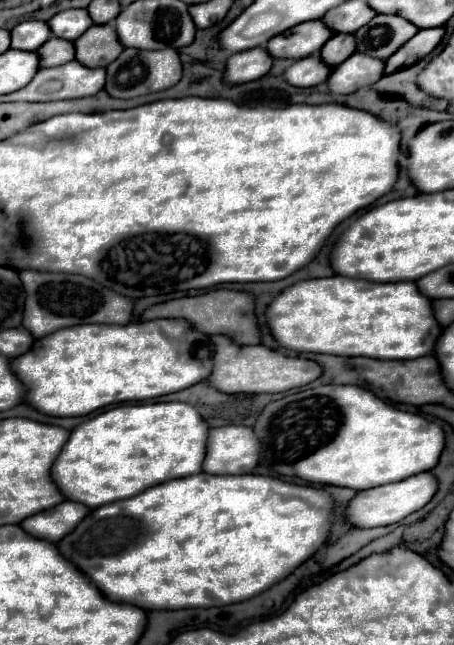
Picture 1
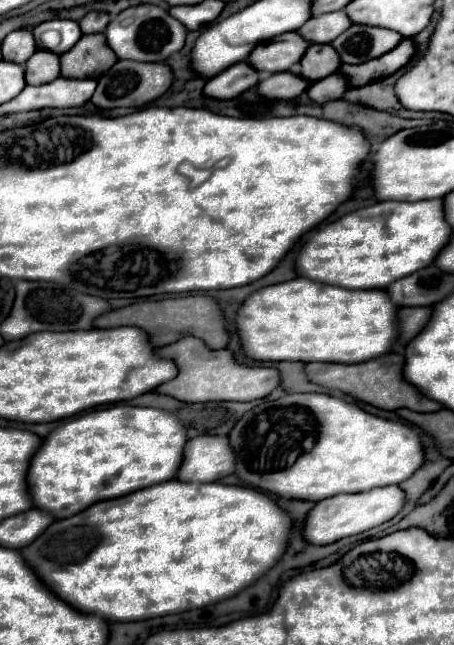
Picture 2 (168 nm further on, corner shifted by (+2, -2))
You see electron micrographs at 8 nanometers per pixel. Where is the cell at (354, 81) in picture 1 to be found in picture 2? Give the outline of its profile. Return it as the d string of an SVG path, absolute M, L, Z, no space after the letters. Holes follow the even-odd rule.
M336 73L336 75L328 75L328 79L320 79L320 83L310 83L306 93L312 101L326 103L326 101L340 99L346 89L348 89L348 79Z

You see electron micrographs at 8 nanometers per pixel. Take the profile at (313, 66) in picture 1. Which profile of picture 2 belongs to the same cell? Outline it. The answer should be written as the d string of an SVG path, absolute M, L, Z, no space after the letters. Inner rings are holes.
M292 71L274 73L256 85L258 95L262 95L266 99L278 99L278 101L294 99L306 89L308 89L308 81L300 79L300 75L296 75Z

